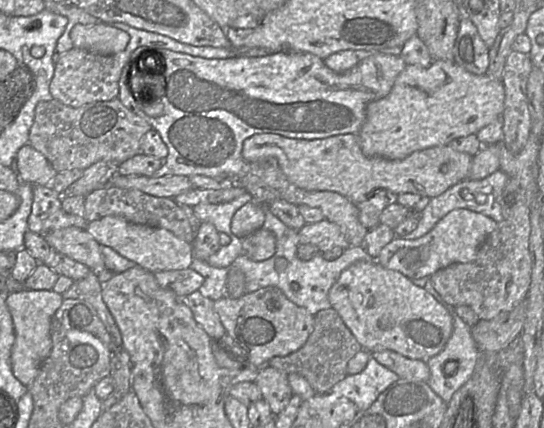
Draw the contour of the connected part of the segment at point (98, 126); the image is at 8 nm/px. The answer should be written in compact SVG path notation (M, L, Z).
M118 98L73 108L58 100L39 102L29 132L29 143L57 171L85 170L98 161L119 165L138 154L141 140L152 127L127 109Z

